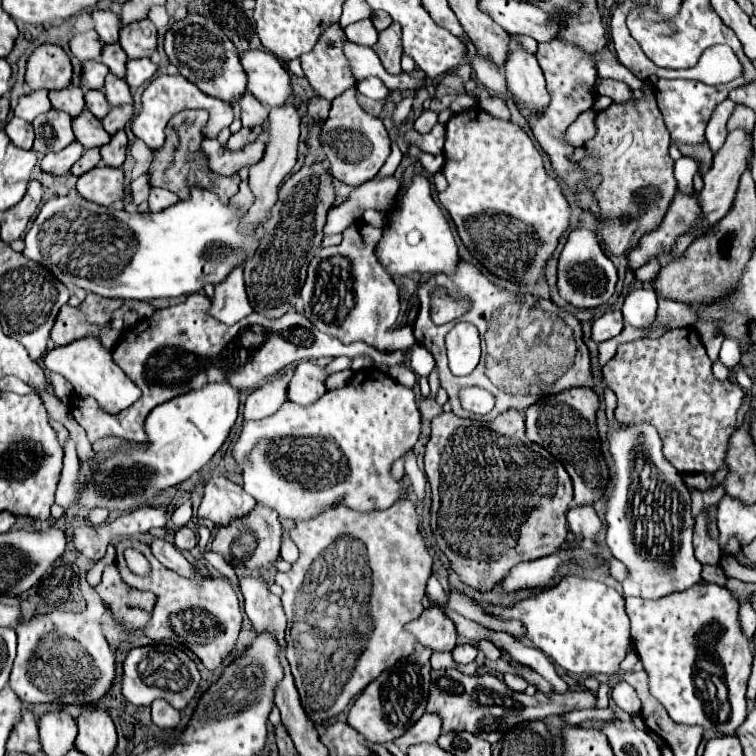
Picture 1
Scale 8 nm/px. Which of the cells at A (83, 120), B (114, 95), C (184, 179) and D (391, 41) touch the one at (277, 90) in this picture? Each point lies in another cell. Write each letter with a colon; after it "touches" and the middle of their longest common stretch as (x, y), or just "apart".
A: apart
B: apart
C: apart
D: apart

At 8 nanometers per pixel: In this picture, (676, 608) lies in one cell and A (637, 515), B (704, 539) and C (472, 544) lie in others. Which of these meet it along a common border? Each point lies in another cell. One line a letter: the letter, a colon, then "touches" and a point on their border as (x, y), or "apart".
A: touches (662, 596)
B: apart
C: apart

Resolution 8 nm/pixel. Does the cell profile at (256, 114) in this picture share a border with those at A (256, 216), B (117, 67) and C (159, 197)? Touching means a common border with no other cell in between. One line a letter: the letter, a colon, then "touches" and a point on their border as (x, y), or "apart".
A: touches (267, 118)
B: apart
C: apart

